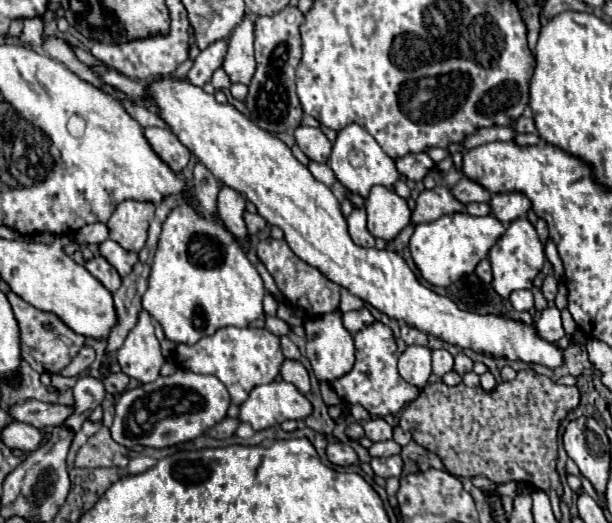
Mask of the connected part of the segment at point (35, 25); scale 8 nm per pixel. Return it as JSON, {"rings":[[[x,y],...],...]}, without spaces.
{"rings":[[[42,18],[24,20],[24,30],[22,30],[22,34],[18,36],[18,40],[40,50],[42,44],[44,44],[44,30],[42,30],[42,28],[44,28]]]}

